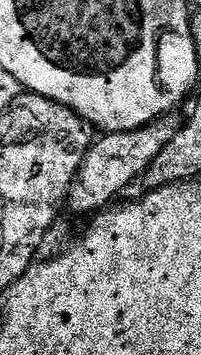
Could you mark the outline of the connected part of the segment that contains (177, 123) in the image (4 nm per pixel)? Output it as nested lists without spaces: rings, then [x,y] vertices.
[[[175,114],[160,116],[158,120],[138,128],[136,132],[109,132],[100,135],[92,143],[81,170],[75,175],[66,207],[72,208],[79,216],[87,216],[90,212],[102,213],[112,203],[110,200],[121,195],[134,180],[136,183],[147,171],[153,158],[157,158],[157,154],[161,154],[161,150],[165,150],[165,146],[173,142],[173,134],[177,134],[181,127],[181,120],[177,117]]]

